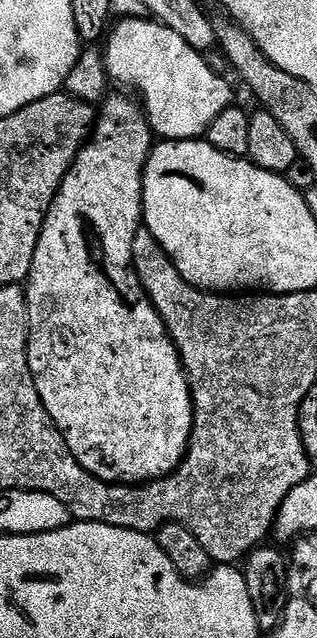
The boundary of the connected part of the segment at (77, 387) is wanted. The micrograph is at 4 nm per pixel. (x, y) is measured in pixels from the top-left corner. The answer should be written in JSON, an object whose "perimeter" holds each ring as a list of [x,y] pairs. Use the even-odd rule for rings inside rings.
{"perimeter":[[[106,96],[100,102],[99,112],[95,117],[92,134],[73,160],[67,171],[59,191],[49,208],[47,219],[43,223],[43,231],[39,235],[39,243],[35,247],[35,259],[29,272],[27,296],[29,299],[29,319],[27,322],[27,348],[29,351],[29,370],[35,383],[35,391],[39,391],[39,399],[43,399],[43,407],[47,407],[47,415],[55,423],[55,427],[63,435],[71,455],[91,475],[100,481],[110,483],[144,483],[159,481],[162,477],[171,476],[181,465],[193,430],[193,396],[189,390],[189,375],[185,372],[179,351],[159,315],[159,311],[145,294],[141,280],[133,269],[133,244],[137,230],[143,225],[143,179],[145,164],[155,144],[153,128],[149,126],[144,108],[132,96]]]}

